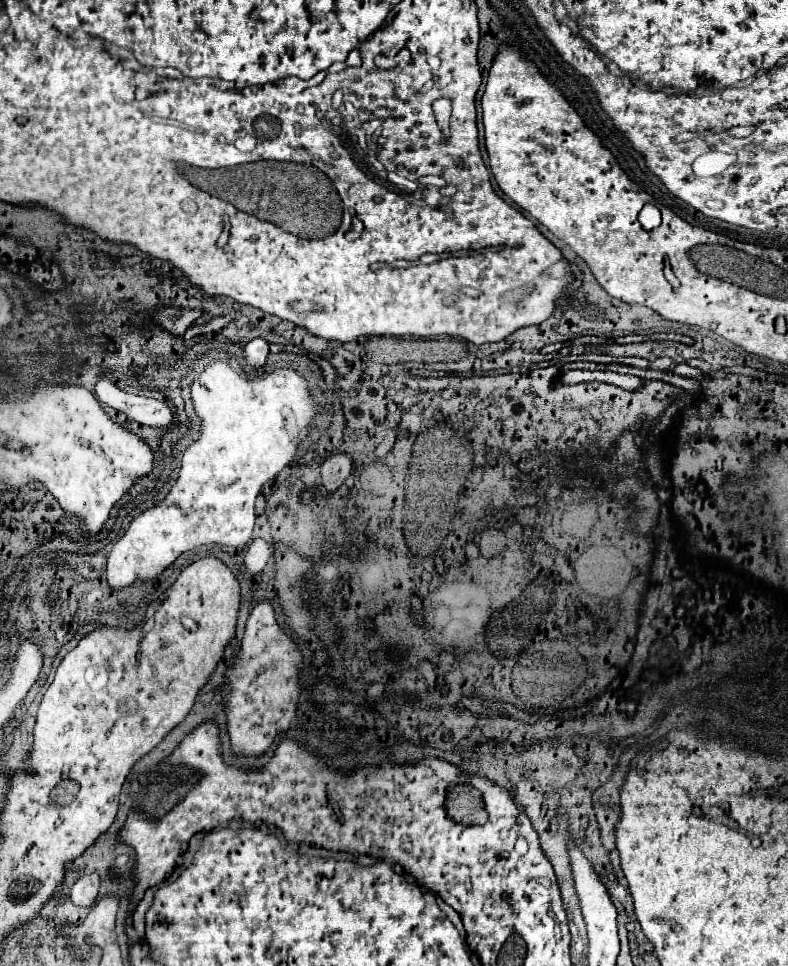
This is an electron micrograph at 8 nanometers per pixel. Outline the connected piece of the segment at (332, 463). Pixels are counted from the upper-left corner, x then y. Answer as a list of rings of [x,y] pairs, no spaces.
[[[334,454],[322,464],[322,486],[332,492],[344,484],[344,480],[352,472],[352,458],[344,454]]]

